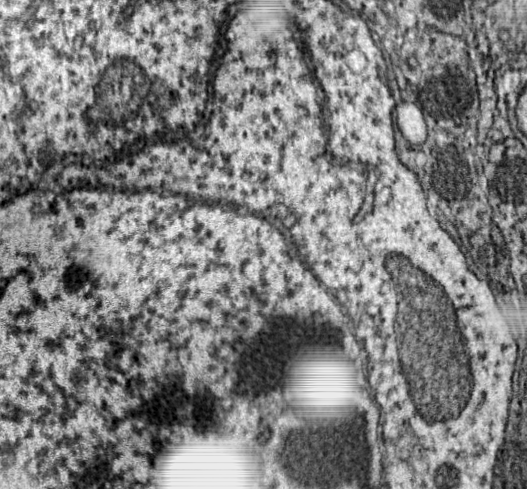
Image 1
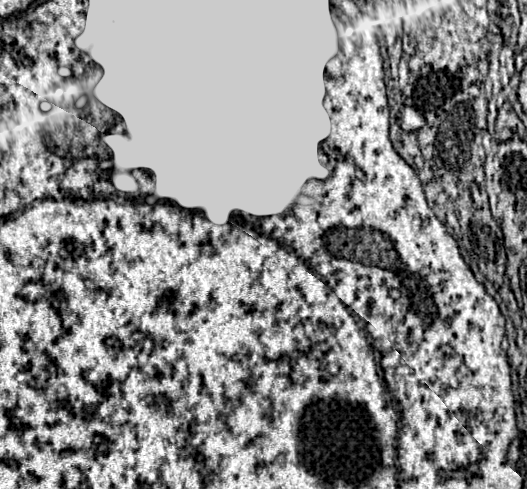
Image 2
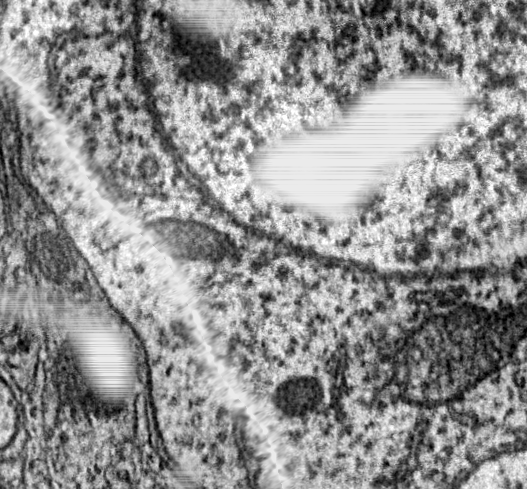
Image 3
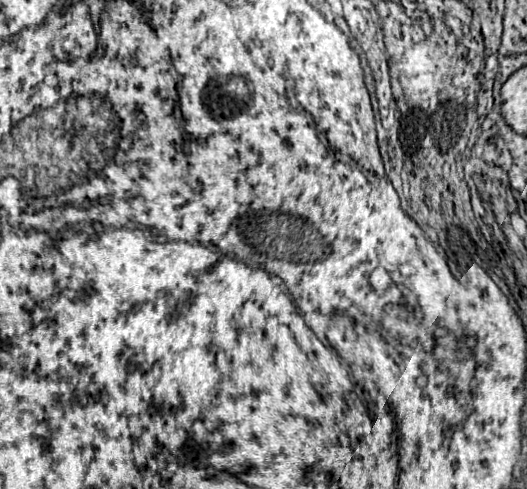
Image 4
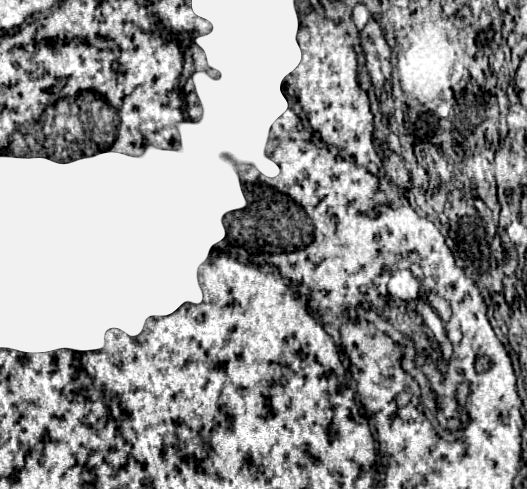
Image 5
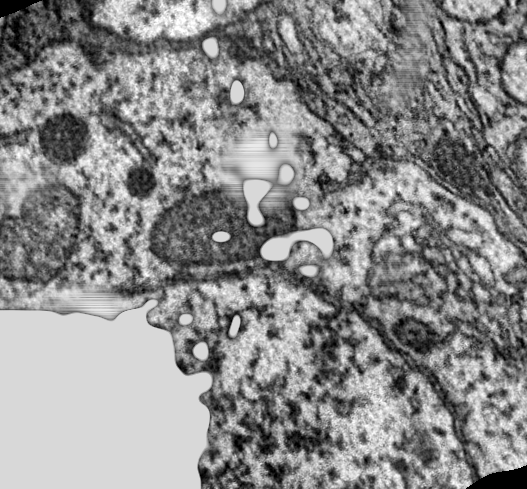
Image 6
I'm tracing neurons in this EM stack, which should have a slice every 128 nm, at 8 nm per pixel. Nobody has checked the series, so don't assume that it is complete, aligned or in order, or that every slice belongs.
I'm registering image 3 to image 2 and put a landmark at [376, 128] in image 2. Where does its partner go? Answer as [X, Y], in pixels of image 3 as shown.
[157, 363]

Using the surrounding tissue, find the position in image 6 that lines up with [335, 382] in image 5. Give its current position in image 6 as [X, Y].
[382, 345]

